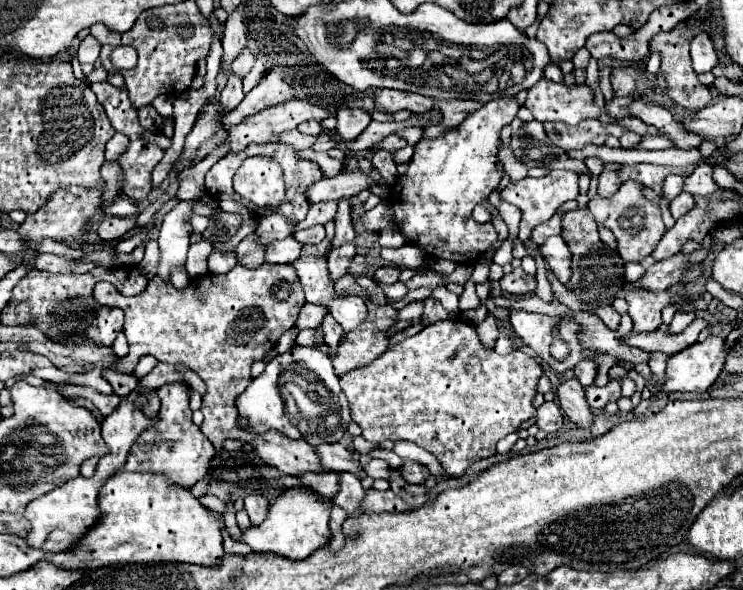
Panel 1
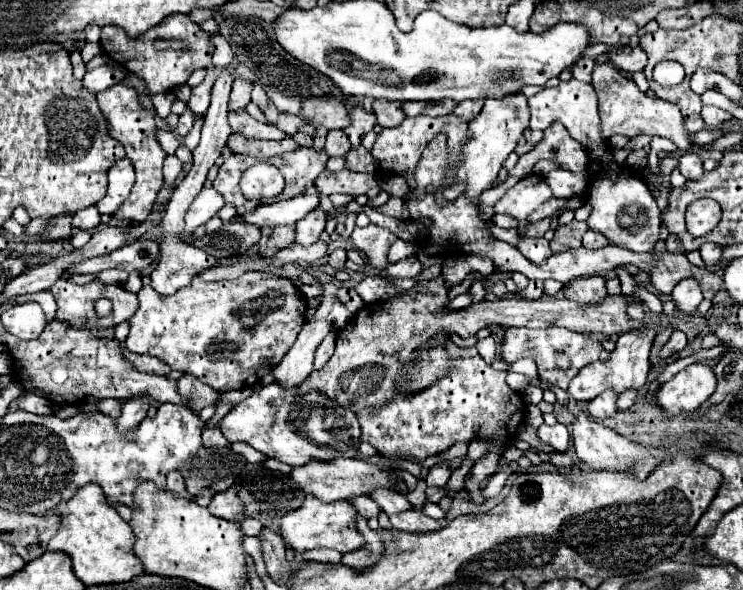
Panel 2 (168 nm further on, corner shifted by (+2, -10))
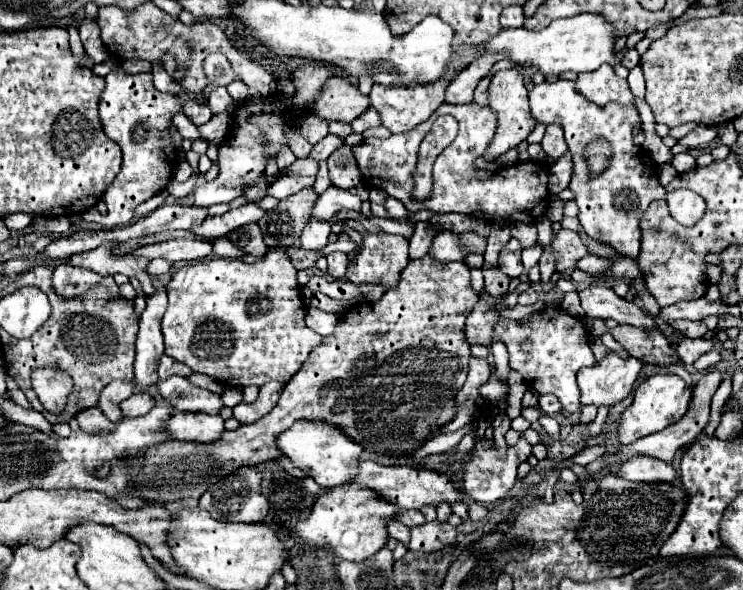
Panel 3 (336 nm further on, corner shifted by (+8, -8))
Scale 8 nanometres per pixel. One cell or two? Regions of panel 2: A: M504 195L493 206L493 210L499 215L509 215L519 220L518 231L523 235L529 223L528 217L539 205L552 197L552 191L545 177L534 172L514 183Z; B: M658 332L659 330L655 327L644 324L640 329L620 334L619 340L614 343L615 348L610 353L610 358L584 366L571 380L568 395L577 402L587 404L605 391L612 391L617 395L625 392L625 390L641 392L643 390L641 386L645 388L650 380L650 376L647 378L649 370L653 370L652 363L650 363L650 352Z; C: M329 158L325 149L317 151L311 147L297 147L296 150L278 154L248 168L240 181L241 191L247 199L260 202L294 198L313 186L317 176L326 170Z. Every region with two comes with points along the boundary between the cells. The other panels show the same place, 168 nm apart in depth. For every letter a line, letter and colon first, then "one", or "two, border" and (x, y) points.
A: one
B: one
C: two, border (264, 161), (271, 163), (284, 179), (281, 197)

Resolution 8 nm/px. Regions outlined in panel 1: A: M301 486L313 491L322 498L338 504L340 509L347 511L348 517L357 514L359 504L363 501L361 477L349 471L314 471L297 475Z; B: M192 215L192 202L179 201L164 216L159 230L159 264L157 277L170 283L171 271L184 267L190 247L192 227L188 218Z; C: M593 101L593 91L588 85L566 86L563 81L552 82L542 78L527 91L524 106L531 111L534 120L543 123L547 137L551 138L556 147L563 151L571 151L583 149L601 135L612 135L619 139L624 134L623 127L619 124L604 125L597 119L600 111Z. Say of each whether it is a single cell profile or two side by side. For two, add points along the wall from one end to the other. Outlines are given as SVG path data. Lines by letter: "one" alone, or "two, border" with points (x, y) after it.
A: two, border (338, 473), (338, 488), (330, 500)
B: one
C: two, border (596, 119), (587, 118), (575, 124), (568, 124), (562, 121), (545, 121), (543, 123)

